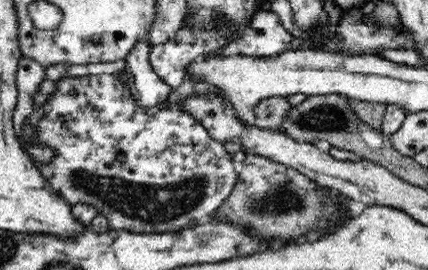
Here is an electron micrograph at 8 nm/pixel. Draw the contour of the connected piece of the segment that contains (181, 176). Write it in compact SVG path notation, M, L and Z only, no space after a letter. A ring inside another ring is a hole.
M98 74L82 76L82 78L61 78L57 82L55 92L49 96L49 100L34 108L32 113L27 117L27 124L33 124L33 128L37 130L35 138L29 140L27 136L23 136L23 140L27 144L47 144L54 152L52 159L48 163L34 162L36 170L47 180L51 185L52 192L56 196L62 197L68 205L91 205L97 209L98 214L105 216L108 222L108 228L113 230L125 230L128 233L135 234L159 234L159 233L178 233L179 230L190 229L202 221L205 221L213 211L226 199L233 190L236 178L238 177L238 170L233 165L233 157L230 152L227 152L225 145L222 142L211 138L206 130L195 121L190 114L183 111L175 110L170 107L159 108L153 106L150 109L141 109L135 104L130 95L128 86L125 85L117 76L113 74ZM122 155L123 161L117 160L117 156Z

